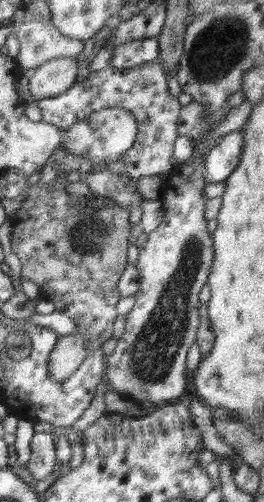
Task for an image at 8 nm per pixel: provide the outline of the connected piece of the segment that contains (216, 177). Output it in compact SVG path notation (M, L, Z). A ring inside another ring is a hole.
M240 130L222 135L218 145L206 154L203 179L207 184L221 183L236 169L244 146L244 133Z

